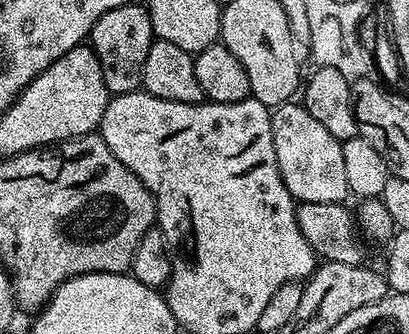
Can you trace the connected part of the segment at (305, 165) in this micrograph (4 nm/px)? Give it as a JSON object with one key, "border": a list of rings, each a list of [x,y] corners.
{"border":[[[289,101],[272,111],[272,132],[280,176],[293,199],[300,203],[344,203],[349,198],[341,140],[334,138],[319,121],[310,117],[299,102]]]}

